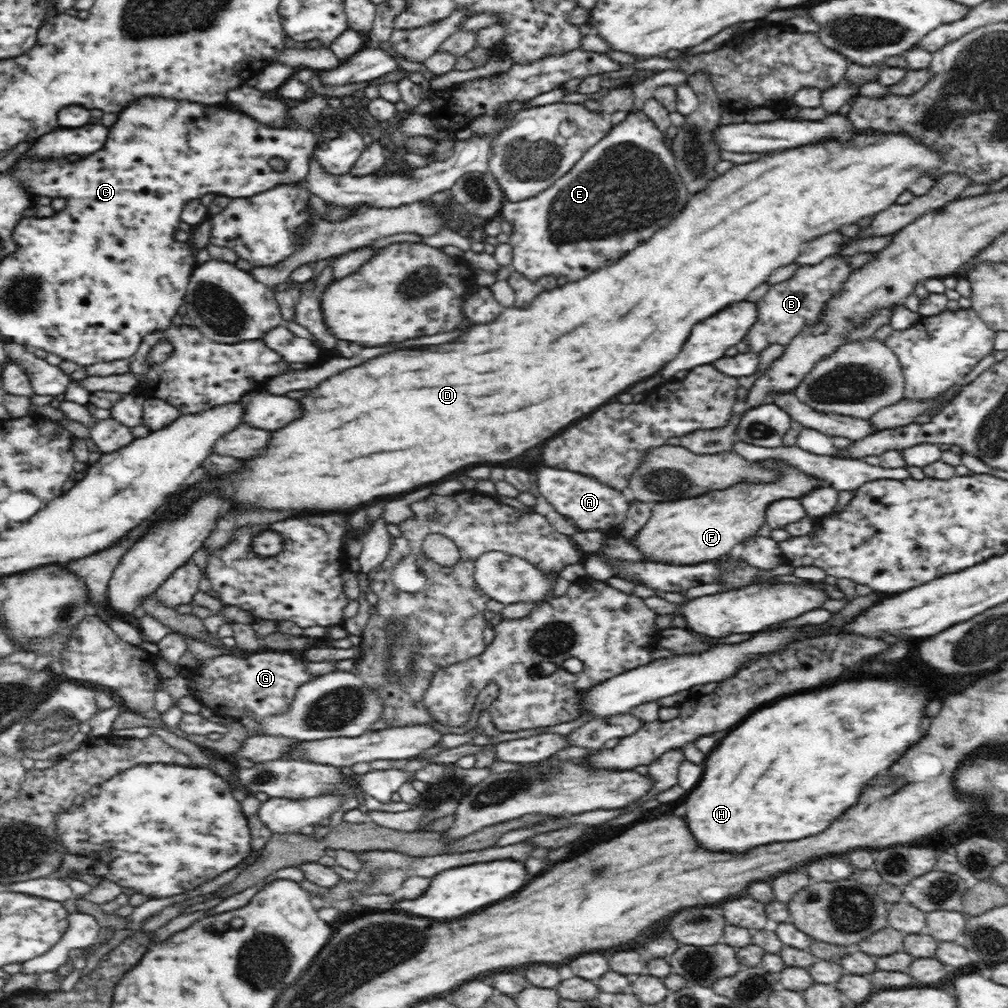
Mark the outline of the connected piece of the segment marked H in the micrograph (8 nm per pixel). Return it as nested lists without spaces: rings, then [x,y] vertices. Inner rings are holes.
[[[862,676],[808,694],[790,696],[758,710],[732,730],[708,756],[702,782],[686,798],[690,832],[704,848],[744,852],[754,846],[800,840],[826,830],[850,804],[856,804],[872,776],[886,772],[922,738],[922,720],[926,718],[924,710],[930,690],[930,682],[920,676]]]

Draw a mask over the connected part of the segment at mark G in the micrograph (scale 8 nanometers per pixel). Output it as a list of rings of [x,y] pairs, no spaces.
[[[259,654],[242,658],[234,655],[219,655],[201,662],[196,660],[197,667],[183,666],[170,663],[166,659],[155,656],[155,672],[160,679],[182,677],[192,681],[192,696],[204,707],[211,708],[216,715],[239,720],[245,715],[252,718],[264,718],[270,714],[286,712],[296,688],[314,676],[304,672],[304,662],[296,660],[290,654]]]

